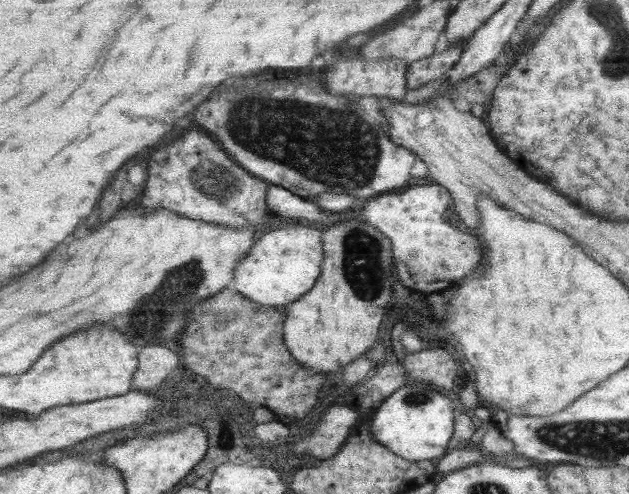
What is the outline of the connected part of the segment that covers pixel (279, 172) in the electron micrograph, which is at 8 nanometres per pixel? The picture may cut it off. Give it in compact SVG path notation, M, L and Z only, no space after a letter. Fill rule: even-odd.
M290 72L290 76L262 82L256 82L256 78L232 78L214 92L214 98L210 98L206 106L200 106L196 120L200 127L208 128L206 132L216 138L240 166L258 178L303 197L335 192L356 198L372 198L400 188L410 178L408 172L414 162L414 153L410 154L404 146L396 146L388 140L382 126L362 110L356 98L336 96L327 90L327 85L322 86L318 79L306 74Z

